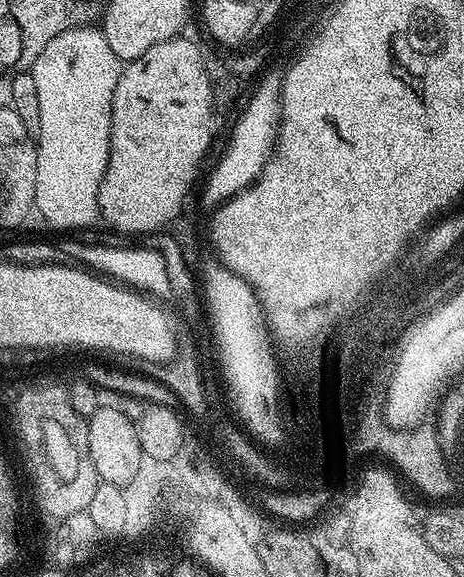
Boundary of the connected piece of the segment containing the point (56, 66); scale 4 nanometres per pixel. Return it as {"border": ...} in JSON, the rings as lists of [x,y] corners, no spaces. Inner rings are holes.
{"border":[[[98,26],[90,27],[70,27],[68,31],[54,37],[41,49],[41,55],[29,68],[33,80],[37,85],[38,104],[40,105],[40,129],[37,134],[35,152],[37,153],[37,185],[35,186],[35,206],[34,210],[39,211],[39,215],[51,227],[56,227],[59,231],[79,231],[82,227],[91,227],[96,222],[100,222],[99,214],[99,190],[101,181],[105,177],[105,169],[109,165],[109,153],[111,152],[111,110],[113,109],[113,91],[117,89],[121,61],[113,49],[109,49],[109,41],[105,41],[102,30]]]}

